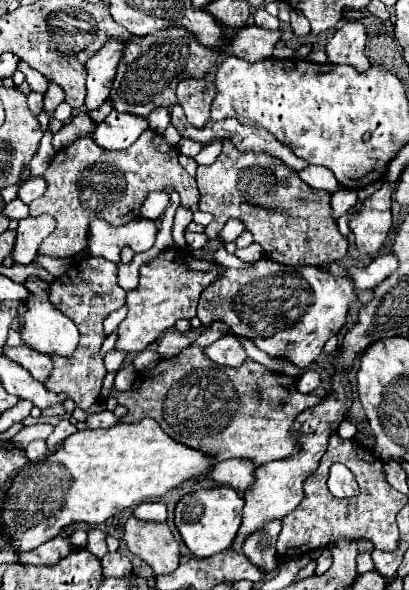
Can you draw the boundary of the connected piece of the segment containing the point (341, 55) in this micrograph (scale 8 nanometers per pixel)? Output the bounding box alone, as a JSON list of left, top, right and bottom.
[325,21,371,71]

